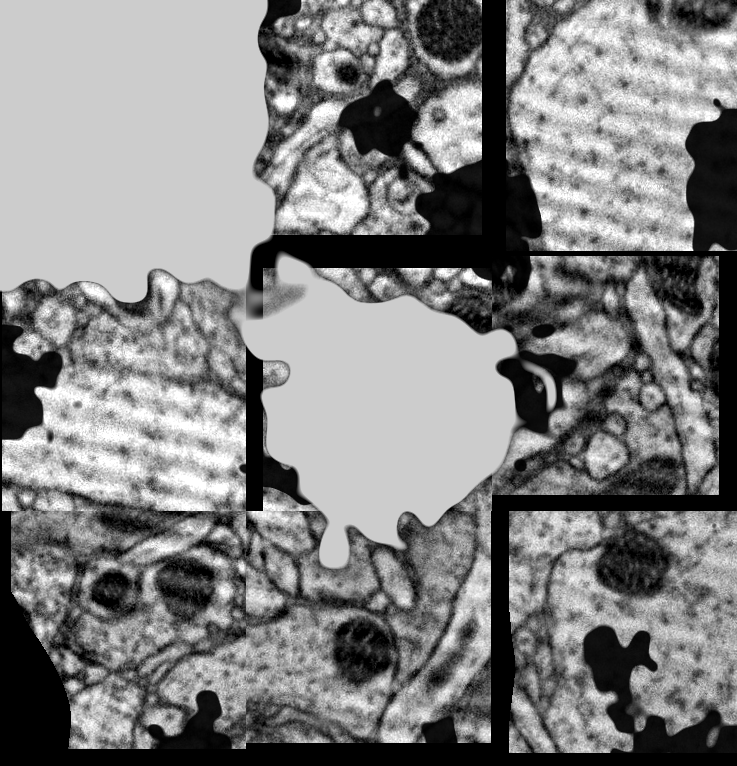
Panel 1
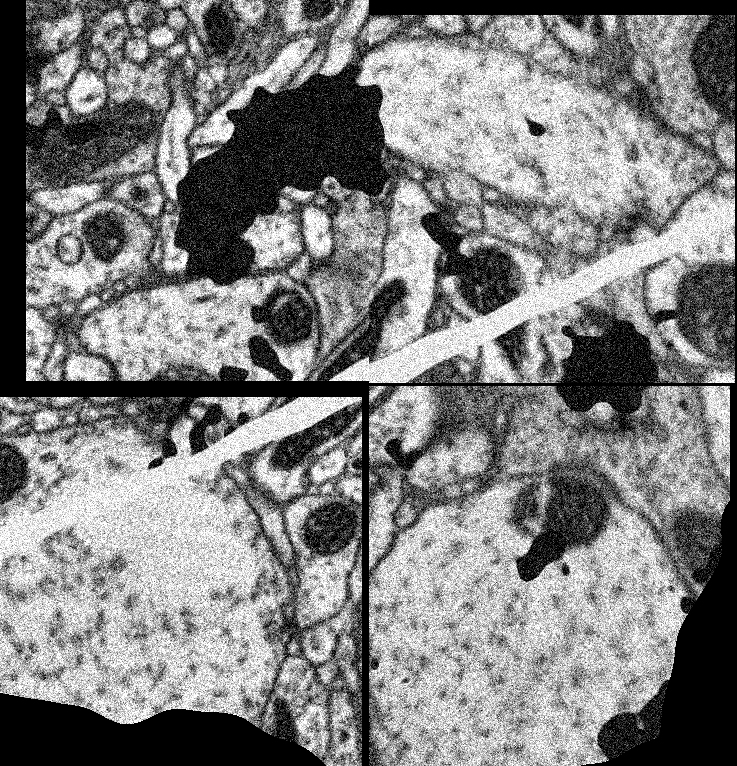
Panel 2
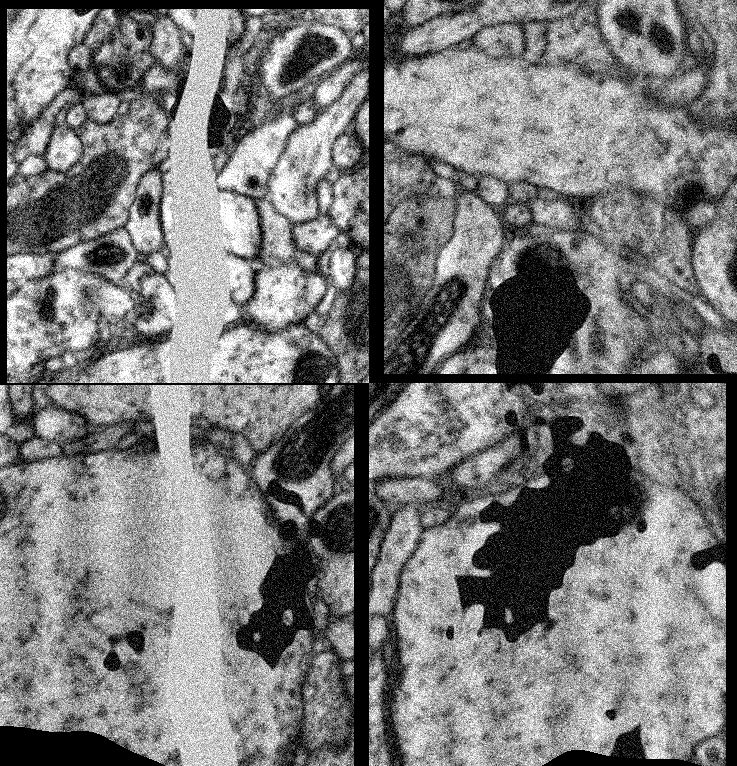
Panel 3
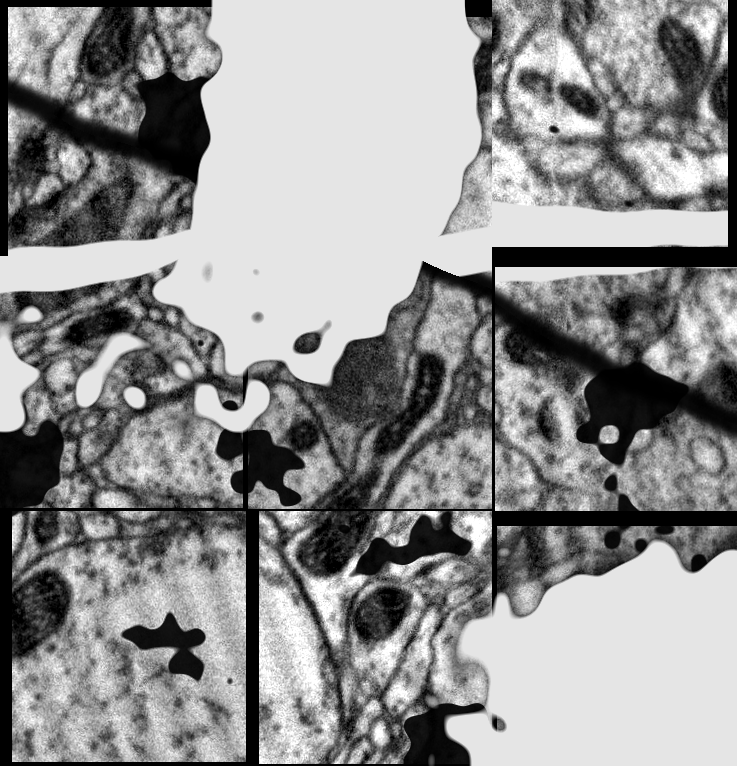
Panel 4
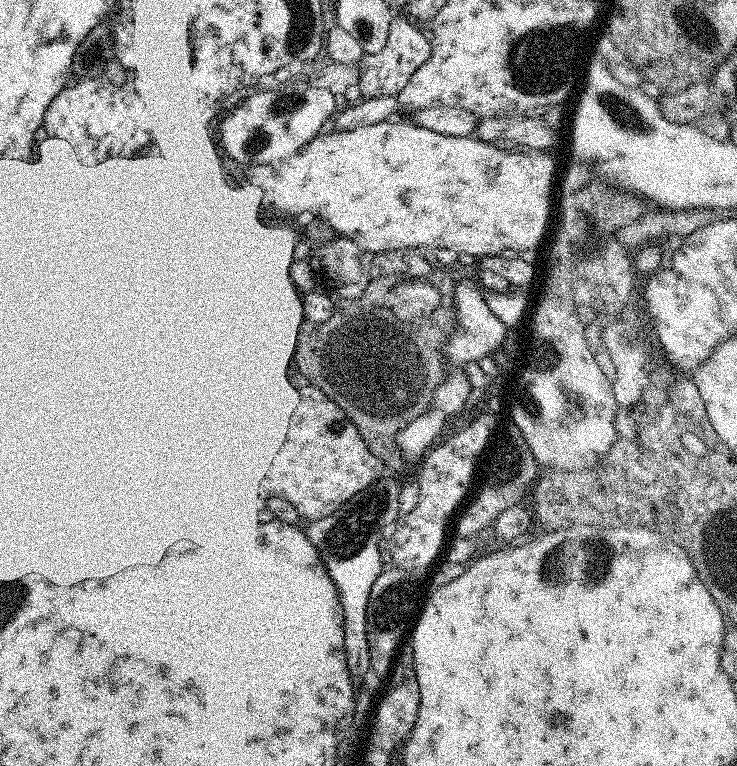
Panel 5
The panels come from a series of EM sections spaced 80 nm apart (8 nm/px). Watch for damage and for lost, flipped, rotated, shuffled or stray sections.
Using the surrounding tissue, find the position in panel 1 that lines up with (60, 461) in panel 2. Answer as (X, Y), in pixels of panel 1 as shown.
(689, 538)

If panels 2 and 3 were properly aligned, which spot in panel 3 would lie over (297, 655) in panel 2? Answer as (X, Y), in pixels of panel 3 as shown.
(332, 650)

